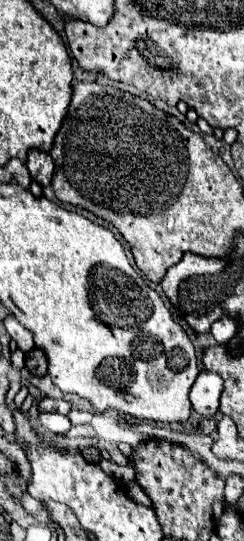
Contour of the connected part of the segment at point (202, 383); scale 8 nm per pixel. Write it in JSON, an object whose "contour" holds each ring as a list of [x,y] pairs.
{"contour":[[[201,370],[197,376],[189,400],[193,404],[193,410],[201,414],[203,418],[213,418],[219,412],[219,398],[223,392],[223,380],[215,372]]]}

